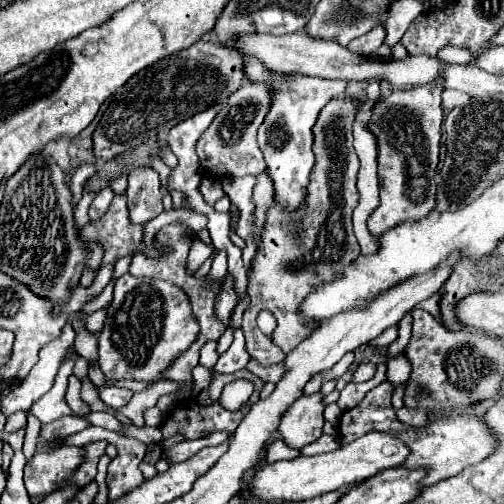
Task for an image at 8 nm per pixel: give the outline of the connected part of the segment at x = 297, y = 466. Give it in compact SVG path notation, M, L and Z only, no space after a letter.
M369 432L355 442L341 446L333 452L319 456L297 456L293 460L281 460L275 464L263 464L253 480L247 484L247 492L255 500L263 502L301 502L325 492L333 492L341 486L361 482L375 476L381 470L401 466L409 454L409 448L395 436L385 432Z

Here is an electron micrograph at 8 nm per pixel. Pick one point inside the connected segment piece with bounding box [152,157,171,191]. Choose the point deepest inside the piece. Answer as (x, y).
(158, 165)

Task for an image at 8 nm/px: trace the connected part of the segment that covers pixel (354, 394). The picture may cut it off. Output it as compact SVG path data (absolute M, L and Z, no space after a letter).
M381 363L377 365L377 372L371 380L363 383L351 382L351 384L347 384L347 386L341 390L341 396L339 396L339 400L337 400L339 408L341 408L341 410L353 408L369 390L386 380L386 371L386 363Z

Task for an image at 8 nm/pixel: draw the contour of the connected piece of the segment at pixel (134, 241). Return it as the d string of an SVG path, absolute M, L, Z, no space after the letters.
M126 195L115 196L109 206L109 212L105 212L105 218L97 222L87 222L81 228L81 236L85 240L97 240L105 248L103 264L117 262L119 258L141 250L147 256L157 256L157 250L153 246L145 248L141 242L143 226L135 226L129 222Z

